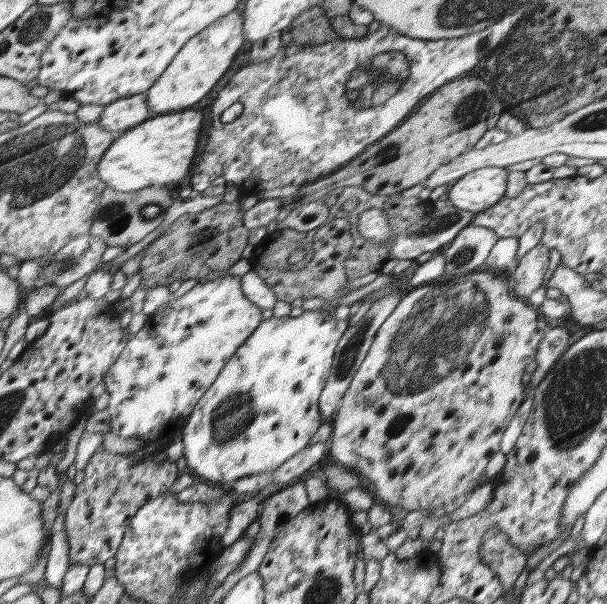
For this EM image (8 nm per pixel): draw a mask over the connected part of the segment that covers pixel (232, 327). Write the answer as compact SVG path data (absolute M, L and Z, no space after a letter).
M225 276L196 284L180 298L171 298L163 312L151 318L128 341L103 377L106 391L110 393L109 427L113 434L126 439L136 438L146 443L158 442L159 449L168 445L172 435L182 432L192 408L214 383L221 369L233 353L252 335L262 321L262 309L242 293L240 276Z

